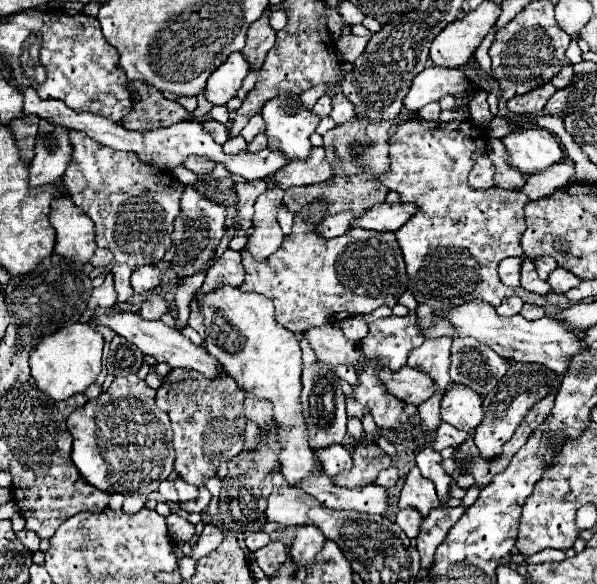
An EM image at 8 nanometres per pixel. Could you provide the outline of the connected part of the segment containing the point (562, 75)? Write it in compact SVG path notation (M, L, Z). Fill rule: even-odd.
M566 66L552 78L552 84L558 86L558 88L564 88L564 86L570 84L570 80L572 80L572 66Z

